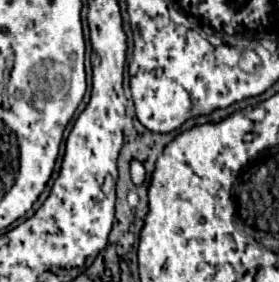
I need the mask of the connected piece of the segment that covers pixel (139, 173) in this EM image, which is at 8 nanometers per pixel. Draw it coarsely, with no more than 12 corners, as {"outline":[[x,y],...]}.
{"outline":[[131,162],[132,182],[144,184],[146,170],[141,162]]}

